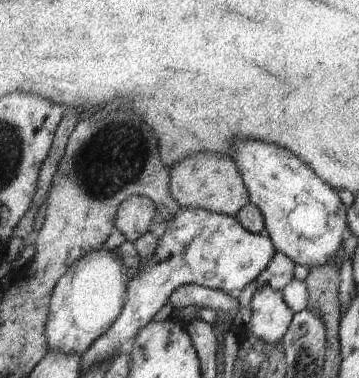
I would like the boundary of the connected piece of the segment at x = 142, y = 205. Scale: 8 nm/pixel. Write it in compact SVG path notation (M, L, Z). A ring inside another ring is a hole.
M133 195L119 207L116 228L129 240L135 242L149 232L159 205L145 195Z

